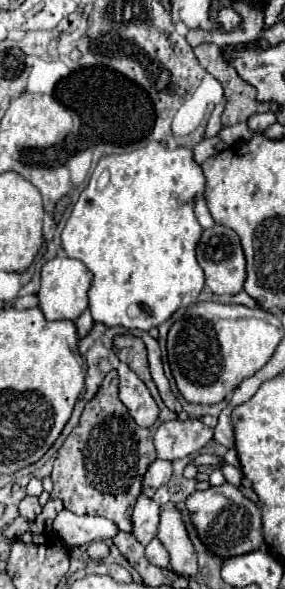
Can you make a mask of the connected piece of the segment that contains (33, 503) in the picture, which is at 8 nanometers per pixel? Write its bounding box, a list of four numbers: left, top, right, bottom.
[19,496,41,520]

